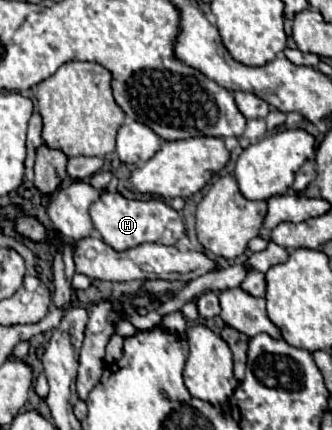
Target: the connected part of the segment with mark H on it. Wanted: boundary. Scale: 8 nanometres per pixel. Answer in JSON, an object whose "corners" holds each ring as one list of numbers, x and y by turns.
{"corners":[[104,192,100,200,90,206,90,216,94,228,102,234,104,242,118,252,140,246,144,242,176,244,184,236,182,216,160,200,126,200,118,192]]}

